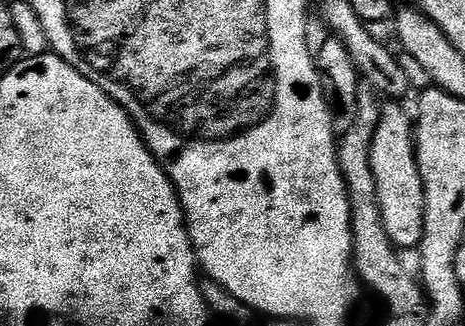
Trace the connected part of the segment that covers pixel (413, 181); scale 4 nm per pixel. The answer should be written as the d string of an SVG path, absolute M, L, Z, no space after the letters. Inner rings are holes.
M389 103L381 110L381 118L375 127L373 146L371 147L371 159L369 167L377 184L377 198L383 215L383 227L387 227L387 235L393 240L398 250L416 250L423 239L423 227L425 226L425 188L417 162L417 147L415 144L415 121L400 109L400 104Z

